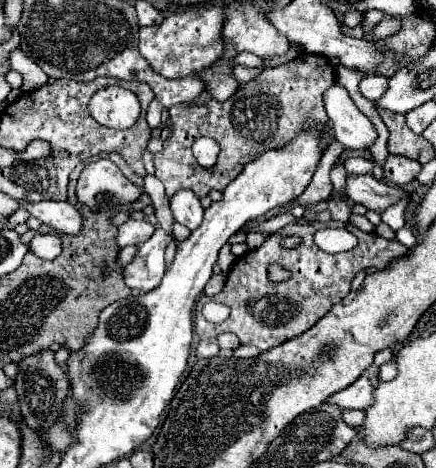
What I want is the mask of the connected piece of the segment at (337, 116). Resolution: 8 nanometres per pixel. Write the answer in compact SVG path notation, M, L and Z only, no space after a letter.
M334 82L322 98L336 140L348 150L368 150L378 134L372 122L350 100L348 90Z

